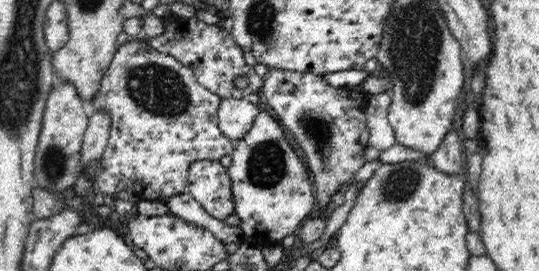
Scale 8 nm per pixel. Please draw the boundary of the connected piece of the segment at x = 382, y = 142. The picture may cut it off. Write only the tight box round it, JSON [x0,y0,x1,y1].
[365,90,397,160]

